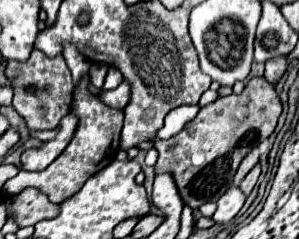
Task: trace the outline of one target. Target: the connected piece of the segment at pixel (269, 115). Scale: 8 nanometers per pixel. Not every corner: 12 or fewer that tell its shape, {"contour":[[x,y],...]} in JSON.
{"contour":[[264,77],[154,141],[194,211],[230,189],[274,133],[282,105]]}

